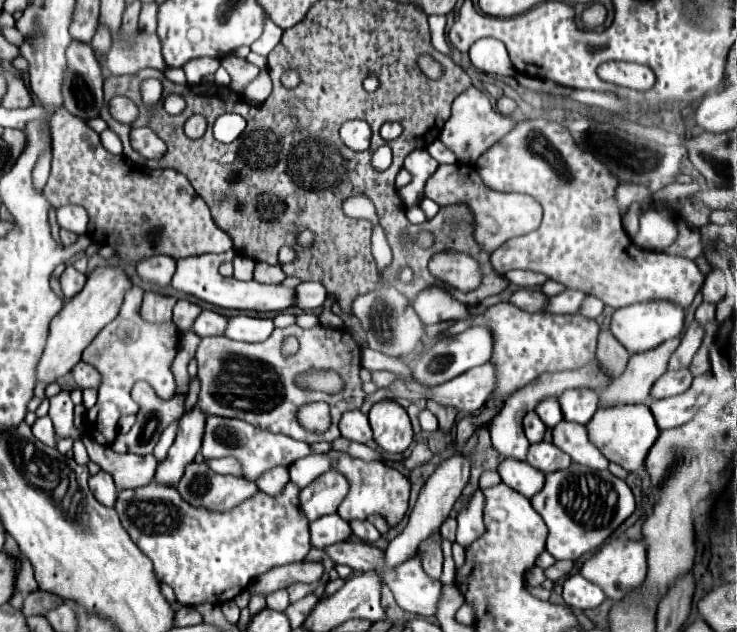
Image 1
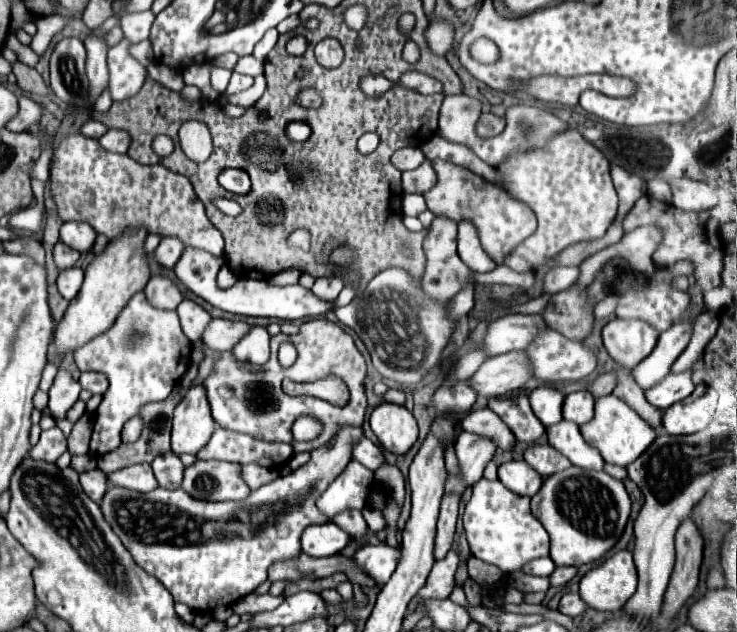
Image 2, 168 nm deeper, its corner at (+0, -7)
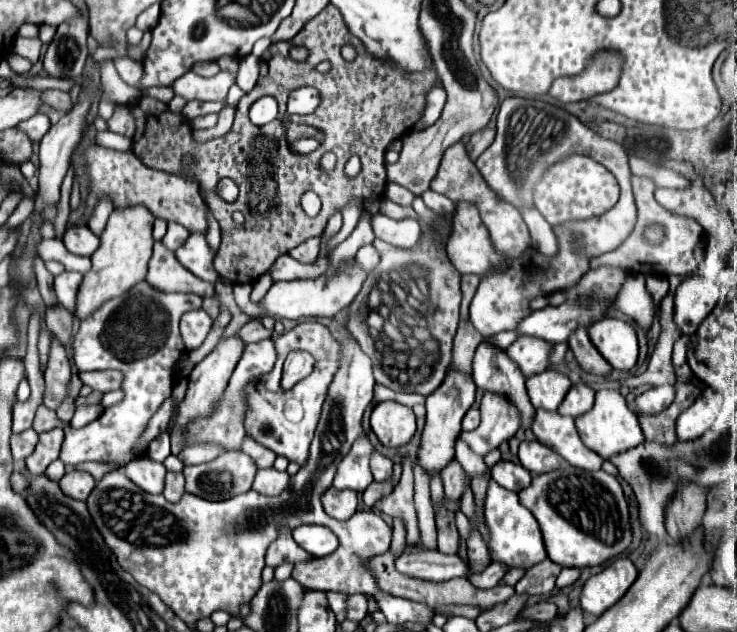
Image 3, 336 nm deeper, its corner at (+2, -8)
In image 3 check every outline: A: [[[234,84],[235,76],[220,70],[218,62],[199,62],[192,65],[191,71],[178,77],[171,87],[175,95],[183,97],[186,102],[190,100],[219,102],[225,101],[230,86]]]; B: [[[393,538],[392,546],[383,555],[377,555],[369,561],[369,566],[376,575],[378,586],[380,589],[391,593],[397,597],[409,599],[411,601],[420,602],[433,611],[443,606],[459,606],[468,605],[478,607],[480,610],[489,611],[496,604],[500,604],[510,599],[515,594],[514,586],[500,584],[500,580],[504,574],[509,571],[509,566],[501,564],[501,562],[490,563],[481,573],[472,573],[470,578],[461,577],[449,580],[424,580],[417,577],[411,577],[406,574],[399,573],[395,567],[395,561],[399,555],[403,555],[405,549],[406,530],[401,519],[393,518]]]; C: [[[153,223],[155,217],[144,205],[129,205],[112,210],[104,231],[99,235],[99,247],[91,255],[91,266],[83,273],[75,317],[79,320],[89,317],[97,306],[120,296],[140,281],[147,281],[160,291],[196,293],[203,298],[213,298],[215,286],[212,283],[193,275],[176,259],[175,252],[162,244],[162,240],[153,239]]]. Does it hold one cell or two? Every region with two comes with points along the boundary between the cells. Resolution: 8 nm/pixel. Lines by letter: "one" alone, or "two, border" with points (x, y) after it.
A: two, border (191, 71), (206, 77), (220, 71)
B: two, border (469, 578), (469, 582), (479, 589), (490, 588), (499, 584)
C: two, border (155, 241), (152, 244), (152, 252), (147, 264), (145, 280)

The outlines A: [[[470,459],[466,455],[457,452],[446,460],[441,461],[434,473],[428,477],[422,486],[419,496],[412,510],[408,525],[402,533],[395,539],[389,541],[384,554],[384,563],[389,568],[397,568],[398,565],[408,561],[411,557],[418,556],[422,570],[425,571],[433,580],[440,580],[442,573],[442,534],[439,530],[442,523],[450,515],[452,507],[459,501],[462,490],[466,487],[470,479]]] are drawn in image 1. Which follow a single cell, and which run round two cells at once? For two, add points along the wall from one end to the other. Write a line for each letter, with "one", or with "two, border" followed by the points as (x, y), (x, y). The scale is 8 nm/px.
A: two, border (438, 530), (420, 544), (416, 550), (416, 555)

